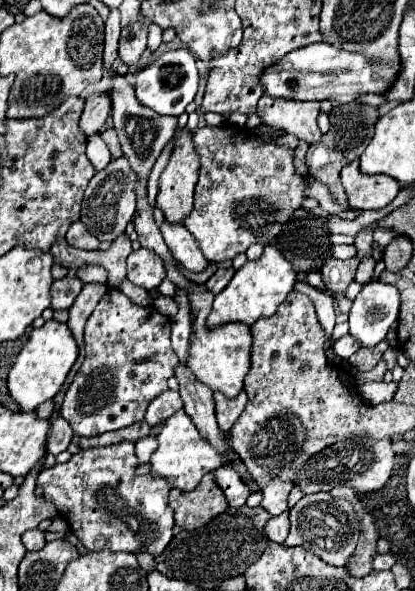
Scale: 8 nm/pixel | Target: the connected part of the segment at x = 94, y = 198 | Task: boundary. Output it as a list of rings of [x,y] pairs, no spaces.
[[[125,155],[119,159],[113,159],[103,171],[97,171],[89,181],[81,203],[81,219],[83,219],[83,225],[99,241],[115,241],[119,235],[125,233],[127,223],[133,219],[137,211],[135,183],[139,183],[139,179],[135,179],[135,171],[131,171]]]

